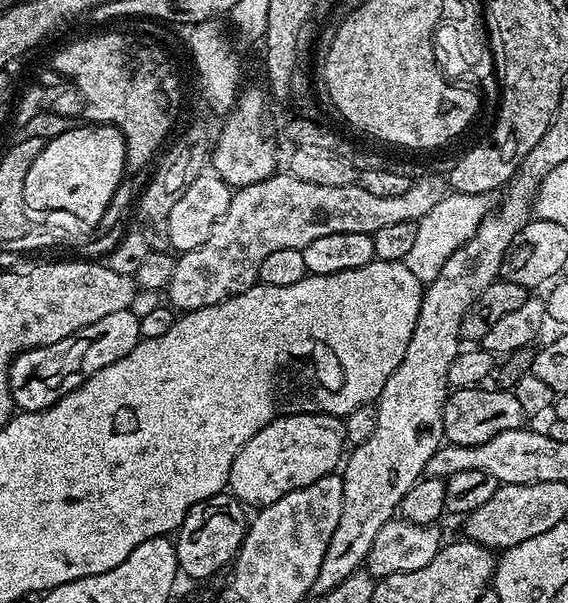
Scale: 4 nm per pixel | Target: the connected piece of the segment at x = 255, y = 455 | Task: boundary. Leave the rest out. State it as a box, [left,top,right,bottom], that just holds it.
[227,413,345,507]

